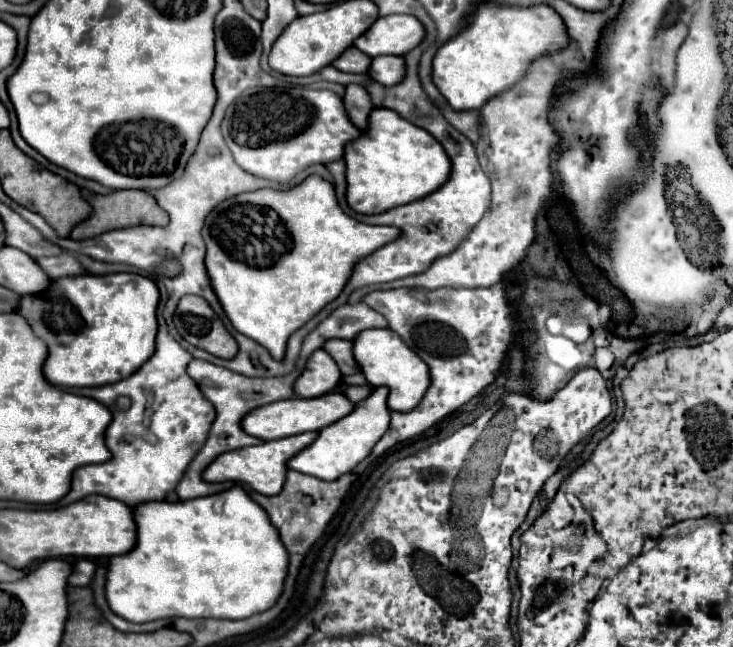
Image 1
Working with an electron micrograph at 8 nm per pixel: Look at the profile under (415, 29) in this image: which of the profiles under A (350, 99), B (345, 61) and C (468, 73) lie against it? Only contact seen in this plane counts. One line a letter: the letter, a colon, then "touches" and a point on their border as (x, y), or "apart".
A: apart
B: touches (362, 51)
C: apart

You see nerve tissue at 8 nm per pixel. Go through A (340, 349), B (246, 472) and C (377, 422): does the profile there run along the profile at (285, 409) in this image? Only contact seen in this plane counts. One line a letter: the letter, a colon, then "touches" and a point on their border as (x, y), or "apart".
A: apart
B: touches (291, 436)
C: touches (339, 420)

